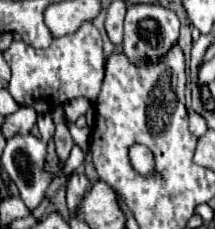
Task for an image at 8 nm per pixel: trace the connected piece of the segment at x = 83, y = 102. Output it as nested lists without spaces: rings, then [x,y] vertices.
[[[83,97],[79,99],[71,99],[67,105],[65,105],[65,115],[69,121],[77,121],[81,115],[85,115],[87,111],[91,109],[91,103]]]

